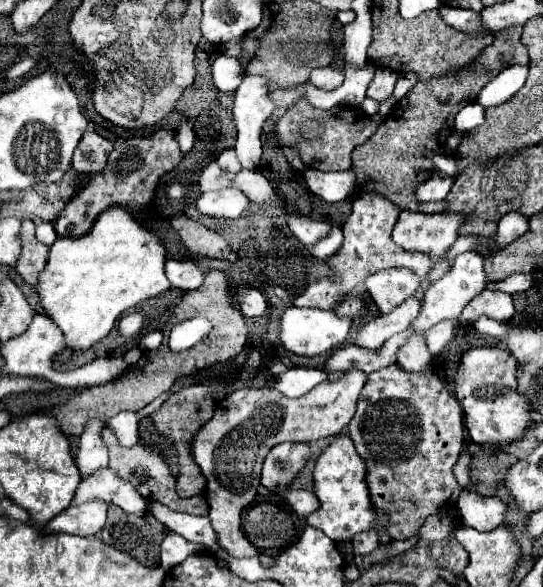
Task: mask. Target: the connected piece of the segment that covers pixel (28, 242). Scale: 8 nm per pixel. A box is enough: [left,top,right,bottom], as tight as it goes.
[16,220,48,284]

